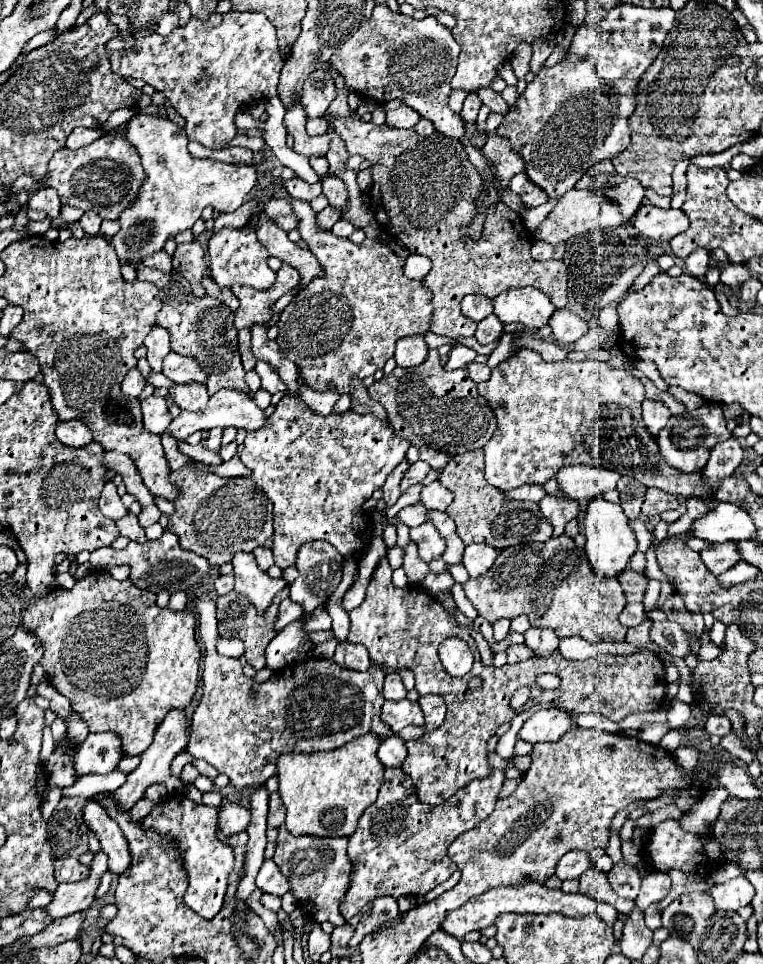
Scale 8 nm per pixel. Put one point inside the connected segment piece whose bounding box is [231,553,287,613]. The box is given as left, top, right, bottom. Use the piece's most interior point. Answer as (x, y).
(249, 580)

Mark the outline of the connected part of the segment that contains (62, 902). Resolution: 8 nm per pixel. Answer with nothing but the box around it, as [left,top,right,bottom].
[47,851,109,919]

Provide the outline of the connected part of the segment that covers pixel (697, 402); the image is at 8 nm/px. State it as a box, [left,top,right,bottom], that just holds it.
[669,387,705,411]

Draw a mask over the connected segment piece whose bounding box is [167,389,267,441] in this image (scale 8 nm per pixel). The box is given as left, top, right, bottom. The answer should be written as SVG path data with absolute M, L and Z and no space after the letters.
M217 391L205 409L199 409L199 411L181 411L181 415L177 415L171 425L167 427L167 433L173 435L177 441L185 441L191 433L195 431L201 431L201 429L213 429L213 427L235 427L235 429L245 429L245 431L257 431L261 429L263 425L267 423L267 417L263 413L263 409L259 409L255 405L255 401L251 397L245 397L245 395L239 395L239 391Z

